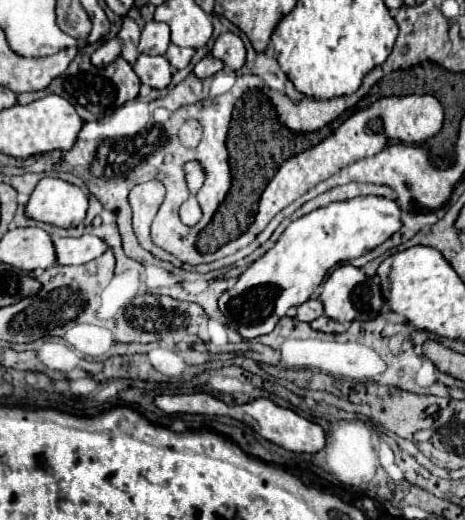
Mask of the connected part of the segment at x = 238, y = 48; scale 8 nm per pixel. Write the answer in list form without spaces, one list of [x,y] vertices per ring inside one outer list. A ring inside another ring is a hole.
[[[227,32],[227,34],[221,34],[221,36],[215,40],[211,54],[213,54],[215,58],[221,58],[227,68],[239,70],[239,68],[245,64],[245,54],[247,54],[247,50],[245,50],[243,40],[241,40],[237,34]]]

